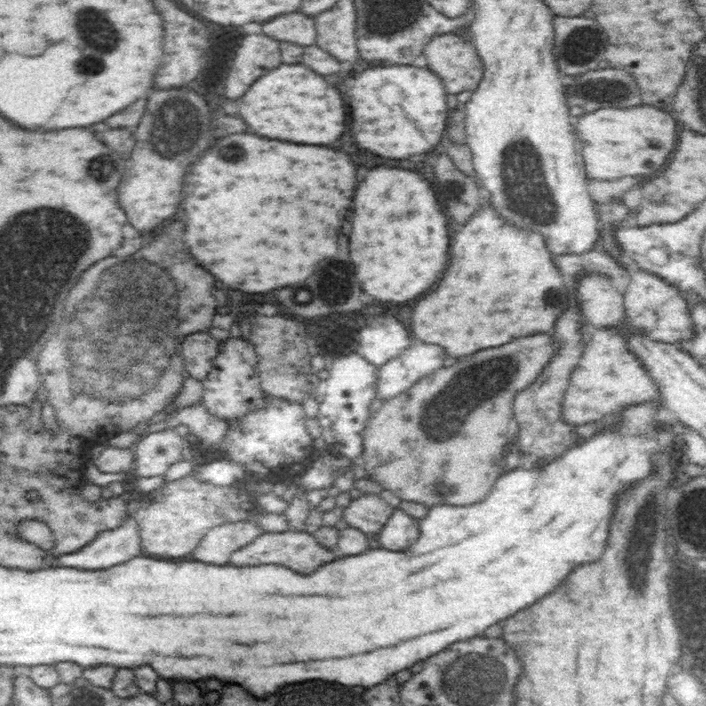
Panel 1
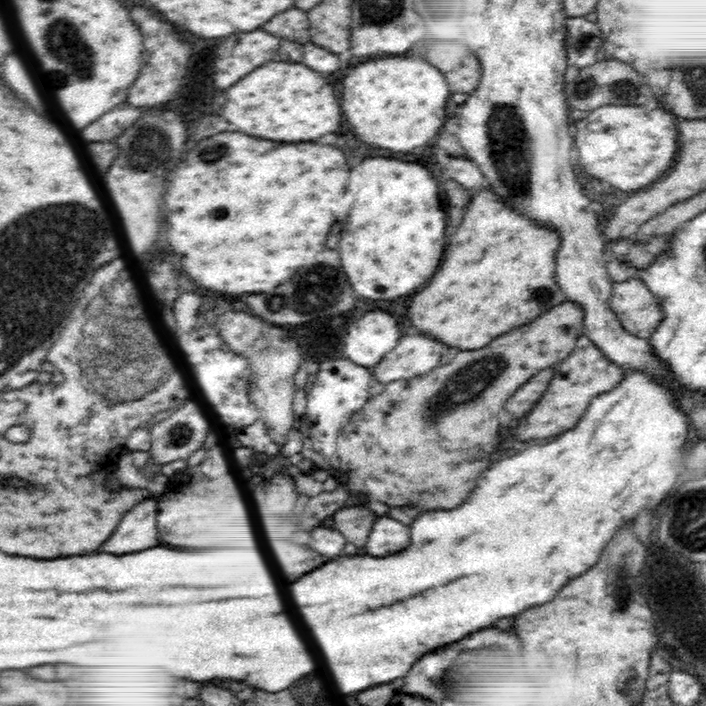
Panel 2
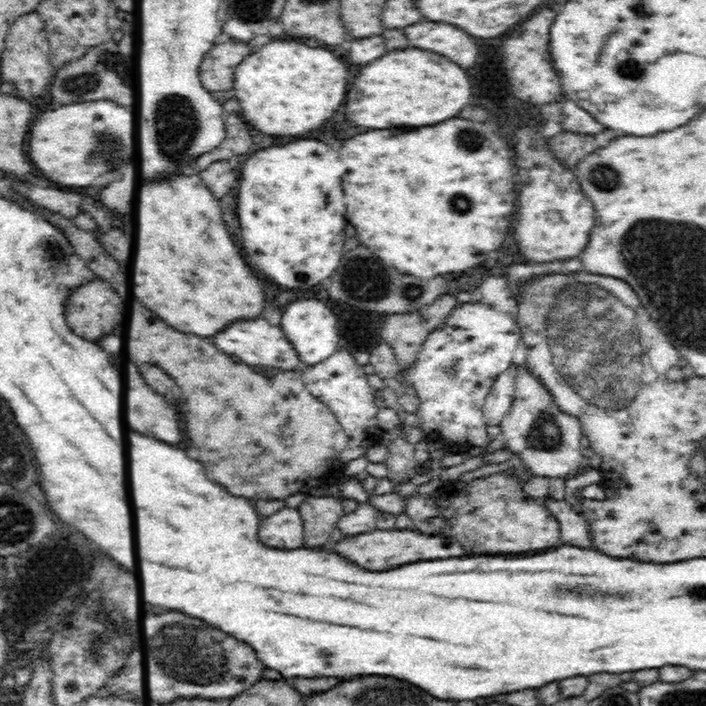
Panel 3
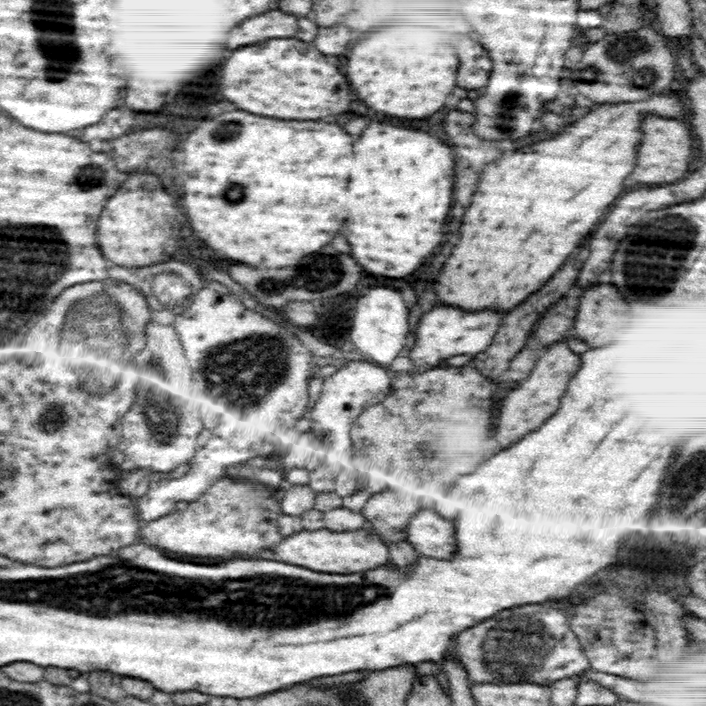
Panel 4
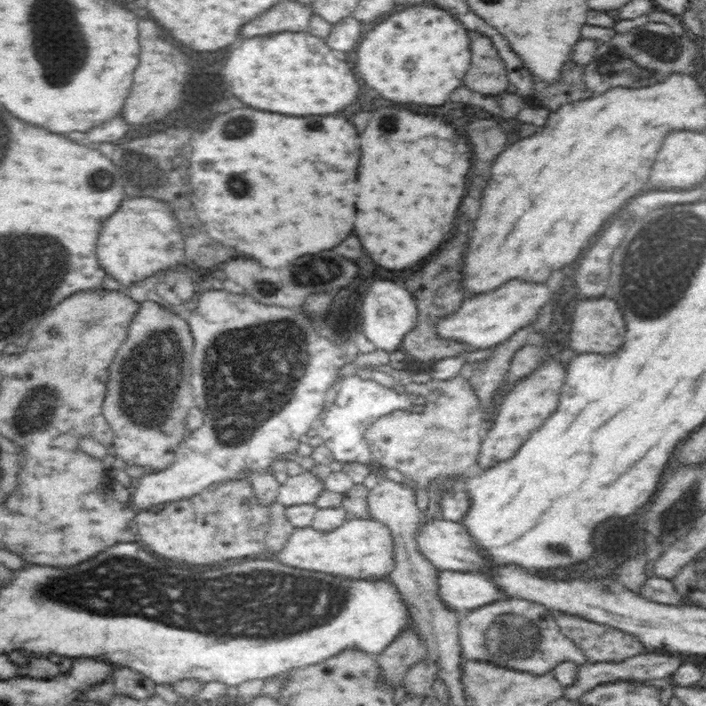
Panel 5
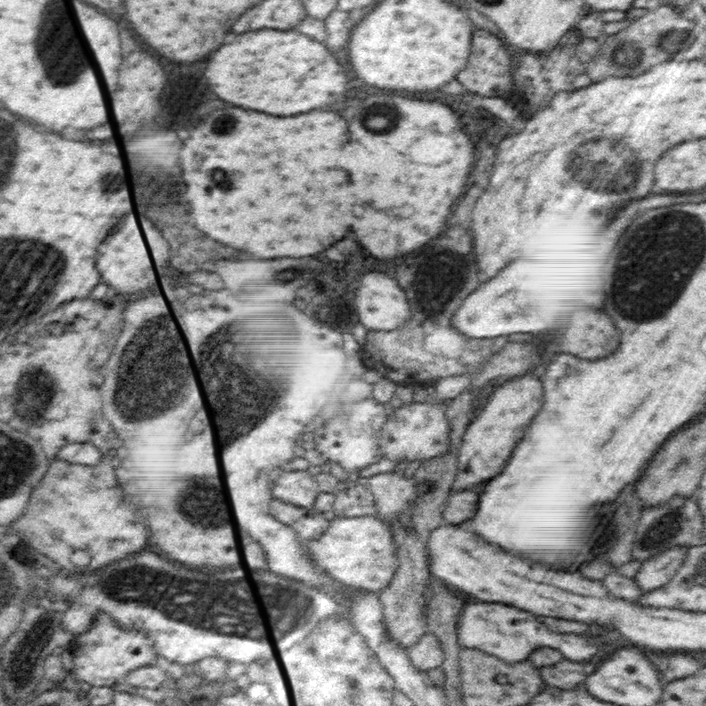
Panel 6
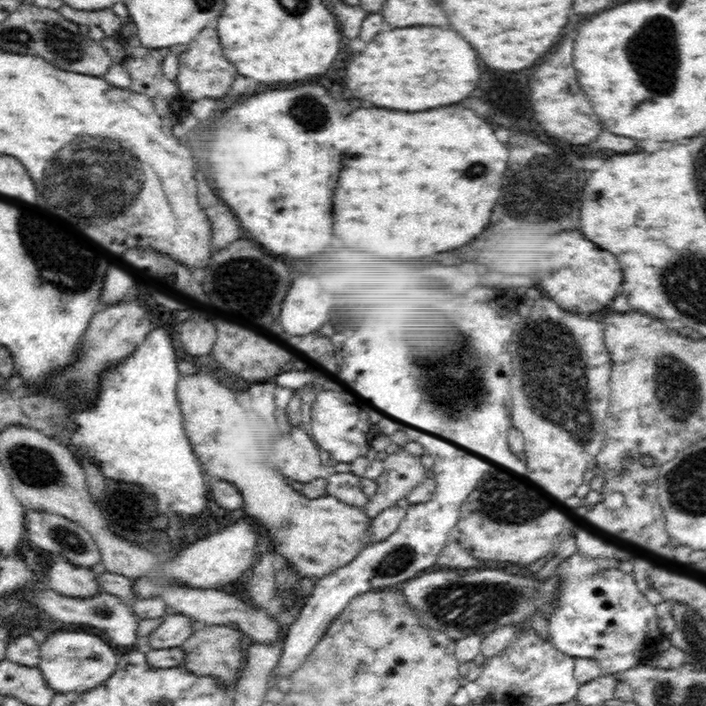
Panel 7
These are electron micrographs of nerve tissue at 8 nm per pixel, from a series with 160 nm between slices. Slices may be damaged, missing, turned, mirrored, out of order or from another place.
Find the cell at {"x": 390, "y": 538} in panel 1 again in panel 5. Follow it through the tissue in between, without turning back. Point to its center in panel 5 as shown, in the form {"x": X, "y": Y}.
{"x": 446, "y": 544}

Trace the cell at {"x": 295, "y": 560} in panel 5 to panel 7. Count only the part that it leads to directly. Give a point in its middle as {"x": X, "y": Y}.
{"x": 313, "y": 537}

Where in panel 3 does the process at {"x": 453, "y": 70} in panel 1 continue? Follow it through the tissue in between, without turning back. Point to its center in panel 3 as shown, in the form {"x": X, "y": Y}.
{"x": 217, "y": 70}

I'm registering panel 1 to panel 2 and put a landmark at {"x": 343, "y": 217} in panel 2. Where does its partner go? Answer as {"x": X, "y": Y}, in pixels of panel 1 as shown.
{"x": 354, "y": 212}

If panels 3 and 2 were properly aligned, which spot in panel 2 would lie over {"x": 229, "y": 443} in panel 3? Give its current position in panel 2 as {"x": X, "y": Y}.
{"x": 450, "y": 450}

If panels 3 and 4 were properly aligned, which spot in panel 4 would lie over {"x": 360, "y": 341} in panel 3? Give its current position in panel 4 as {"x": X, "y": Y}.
{"x": 329, "y": 339}

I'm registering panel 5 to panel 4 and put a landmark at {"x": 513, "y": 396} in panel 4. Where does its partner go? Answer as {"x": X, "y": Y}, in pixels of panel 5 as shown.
{"x": 520, "y": 398}

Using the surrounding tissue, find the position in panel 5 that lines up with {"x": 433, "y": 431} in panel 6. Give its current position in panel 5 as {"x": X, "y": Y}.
{"x": 443, "y": 428}

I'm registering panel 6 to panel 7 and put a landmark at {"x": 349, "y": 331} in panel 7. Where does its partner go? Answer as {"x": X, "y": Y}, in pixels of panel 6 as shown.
{"x": 341, "y": 323}

